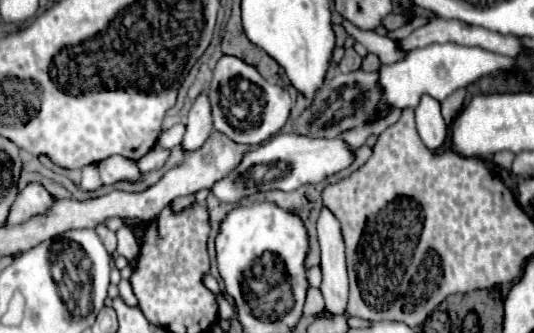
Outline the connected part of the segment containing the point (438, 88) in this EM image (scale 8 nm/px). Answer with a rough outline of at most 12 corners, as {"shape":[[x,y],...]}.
{"shape":[[431,43],[381,67],[383,101],[443,101],[483,75],[515,75],[515,59]]}

